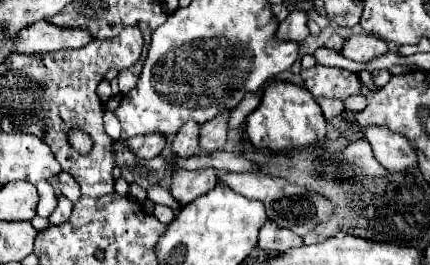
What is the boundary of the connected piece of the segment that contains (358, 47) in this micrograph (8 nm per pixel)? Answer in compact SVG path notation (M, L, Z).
M359 32L359 34L353 34L345 40L345 46L343 46L341 52L343 52L345 58L355 60L355 62L371 62L373 58L379 58L379 56L387 54L389 48L377 36Z

